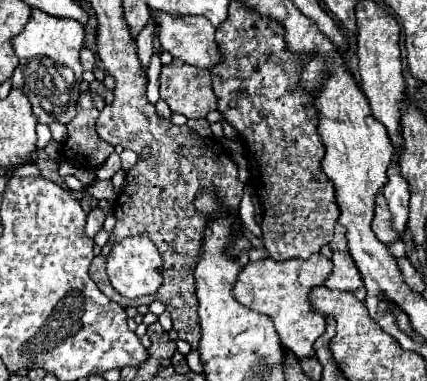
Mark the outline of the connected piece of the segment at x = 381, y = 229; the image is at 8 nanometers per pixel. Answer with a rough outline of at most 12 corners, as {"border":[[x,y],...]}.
{"border":[[382,194],[374,200],[372,232],[384,244],[398,240]]}

